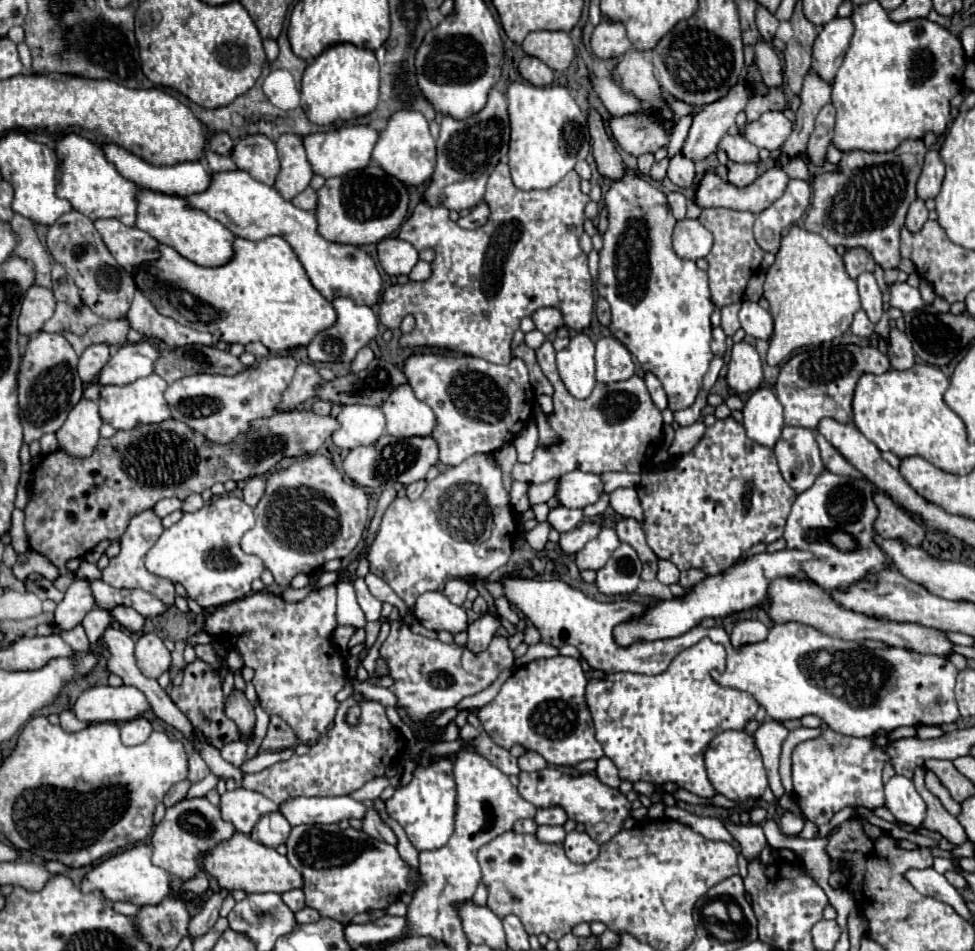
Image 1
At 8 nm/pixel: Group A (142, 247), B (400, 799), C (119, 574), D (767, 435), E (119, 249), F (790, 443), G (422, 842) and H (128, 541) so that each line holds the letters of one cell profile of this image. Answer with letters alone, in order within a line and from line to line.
A E
B G
C H
D
F

